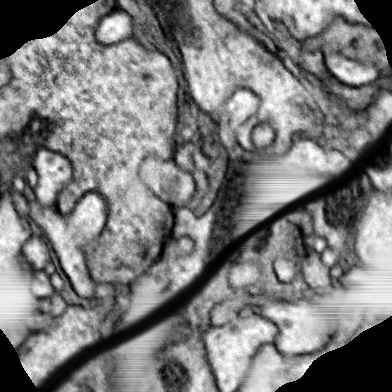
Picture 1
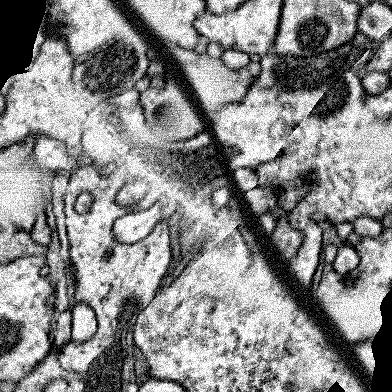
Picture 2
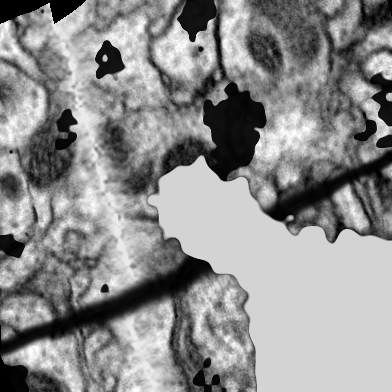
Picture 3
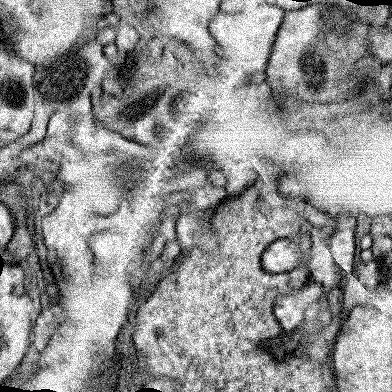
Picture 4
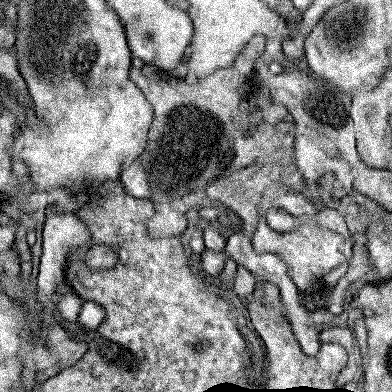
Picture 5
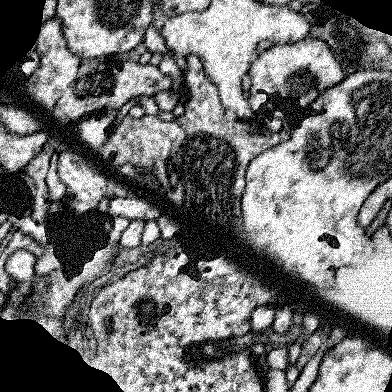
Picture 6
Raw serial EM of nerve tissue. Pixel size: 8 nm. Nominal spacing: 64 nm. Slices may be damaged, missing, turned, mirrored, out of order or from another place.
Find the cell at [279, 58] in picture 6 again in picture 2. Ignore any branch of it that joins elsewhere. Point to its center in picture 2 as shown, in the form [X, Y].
[251, 29]

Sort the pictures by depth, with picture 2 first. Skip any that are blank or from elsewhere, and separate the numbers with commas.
2, 1, 4, 3, 5, 6

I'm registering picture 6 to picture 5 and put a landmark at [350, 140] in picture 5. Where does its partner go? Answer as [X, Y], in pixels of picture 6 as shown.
[63, 102]

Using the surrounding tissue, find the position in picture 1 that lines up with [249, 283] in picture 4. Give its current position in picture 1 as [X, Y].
[101, 169]

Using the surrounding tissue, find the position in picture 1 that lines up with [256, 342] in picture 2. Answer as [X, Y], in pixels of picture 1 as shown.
[71, 104]

